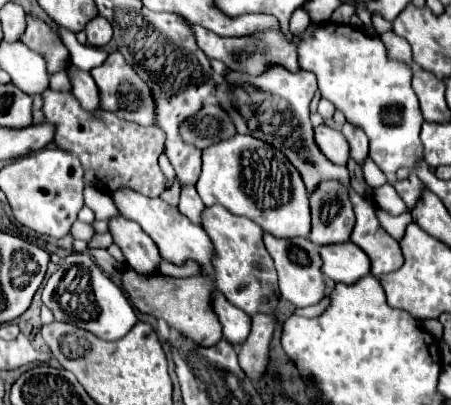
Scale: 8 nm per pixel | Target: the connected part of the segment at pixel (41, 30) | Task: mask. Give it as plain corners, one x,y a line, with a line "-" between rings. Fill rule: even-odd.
26,16
28,26
24,30
24,34
20,36
20,40
30,46
34,52
40,52
46,58
48,64
48,72
54,74
58,70
64,70
66,66
66,58
70,58
66,46
62,44
62,40
50,30
50,26
34,16

